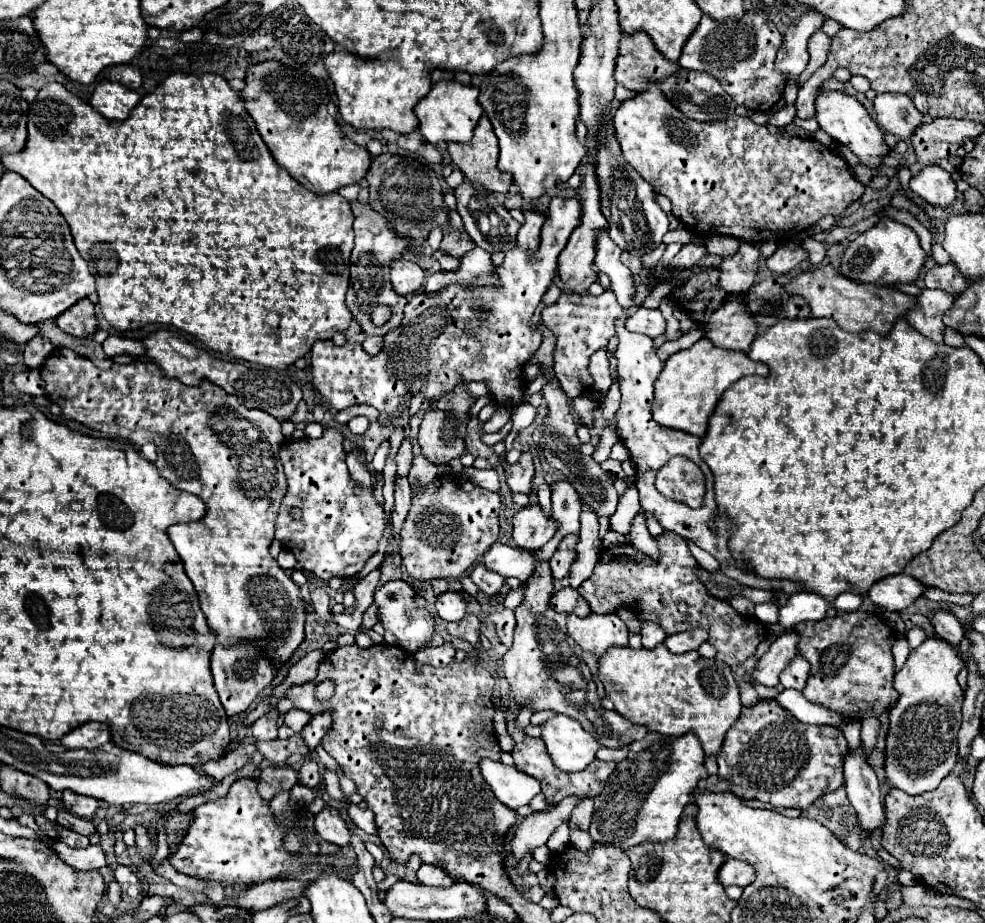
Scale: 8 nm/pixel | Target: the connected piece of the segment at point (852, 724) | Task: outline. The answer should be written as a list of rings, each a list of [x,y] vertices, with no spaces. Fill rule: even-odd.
[[[848,721],[842,731],[844,731],[846,739],[848,739],[850,749],[856,749],[856,745],[862,743],[862,741],[860,741],[860,721]]]

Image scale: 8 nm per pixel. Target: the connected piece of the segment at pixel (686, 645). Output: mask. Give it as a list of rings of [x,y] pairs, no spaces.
[[[690,629],[678,635],[670,635],[664,639],[664,645],[672,651],[672,653],[686,653],[692,649],[698,649],[704,641],[708,639],[708,633],[704,629]]]

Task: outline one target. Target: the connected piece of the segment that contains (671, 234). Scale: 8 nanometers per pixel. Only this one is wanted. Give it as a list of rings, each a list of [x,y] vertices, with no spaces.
[[[683,224],[674,231],[668,231],[663,237],[663,243],[666,245],[670,243],[679,243],[681,245],[687,244],[691,242],[692,233],[691,231]]]

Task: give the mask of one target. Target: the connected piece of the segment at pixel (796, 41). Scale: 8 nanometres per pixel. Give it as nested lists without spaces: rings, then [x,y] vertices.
[[[806,11],[800,15],[786,31],[784,43],[776,57],[776,67],[788,77],[798,77],[808,65],[808,39],[812,33],[820,31],[826,17],[816,11]]]

